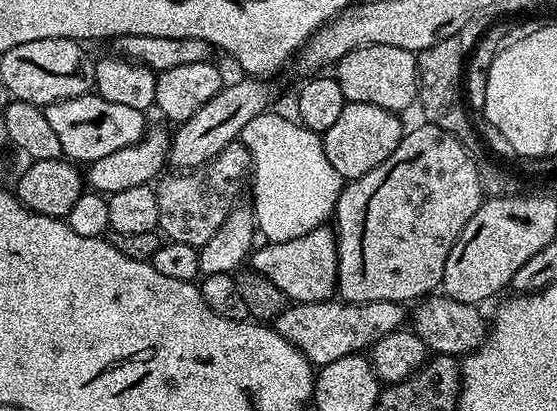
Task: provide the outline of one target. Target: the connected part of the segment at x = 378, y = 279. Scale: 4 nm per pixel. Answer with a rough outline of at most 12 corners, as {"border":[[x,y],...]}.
{"border":[[435,124],[340,189],[336,287],[419,301],[485,199]]}

